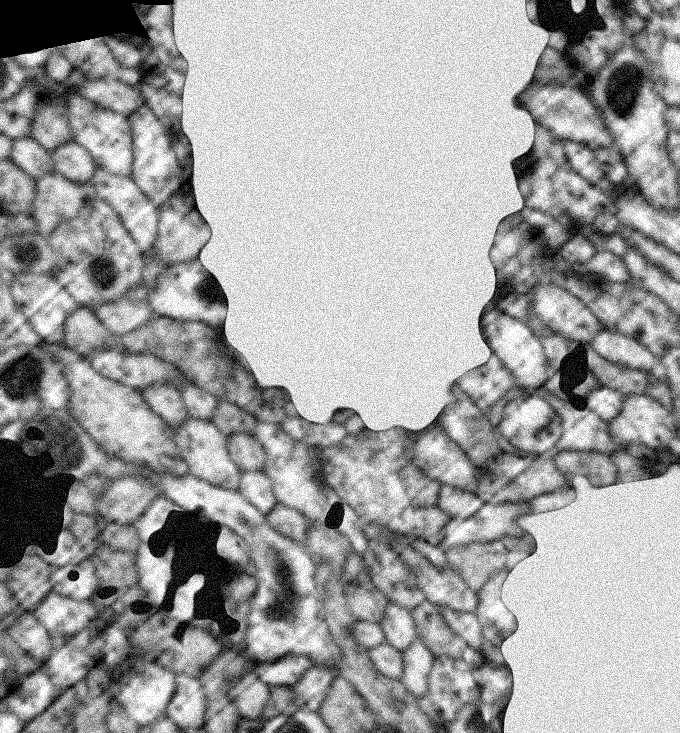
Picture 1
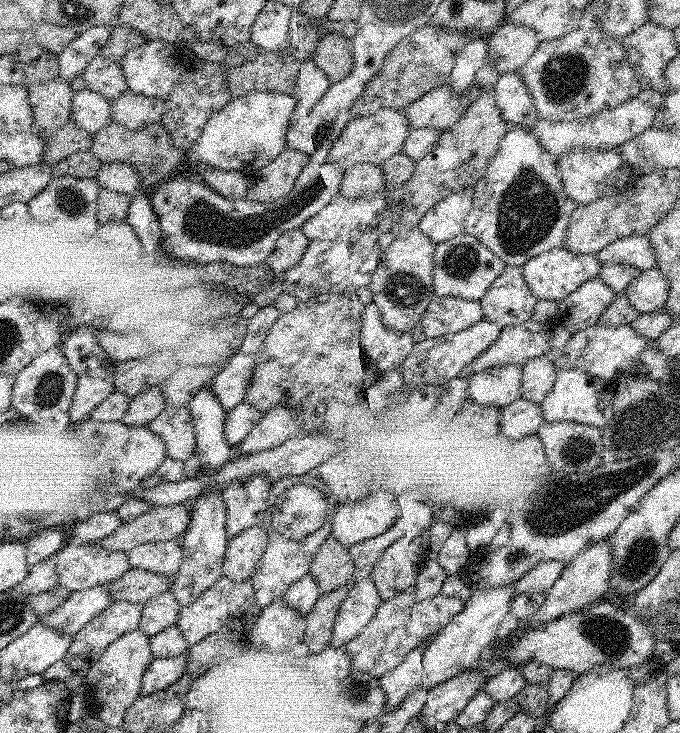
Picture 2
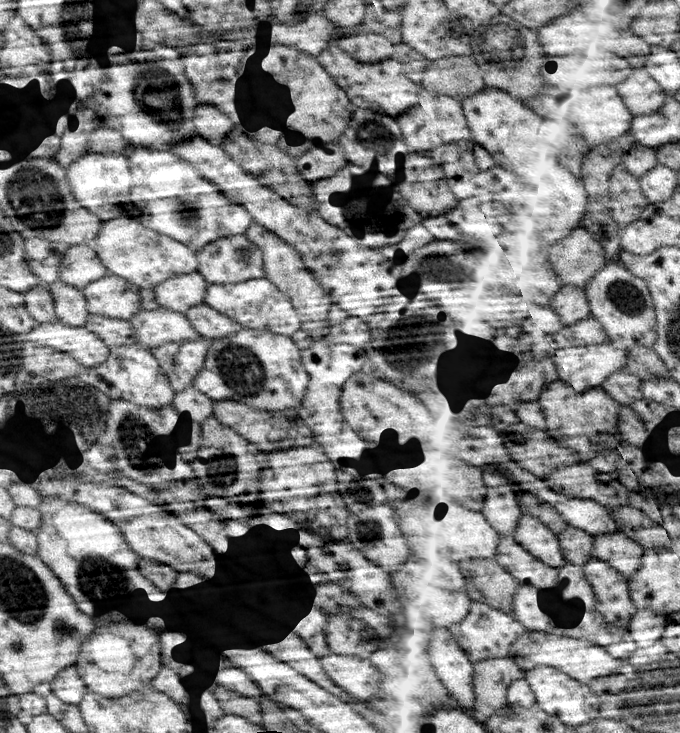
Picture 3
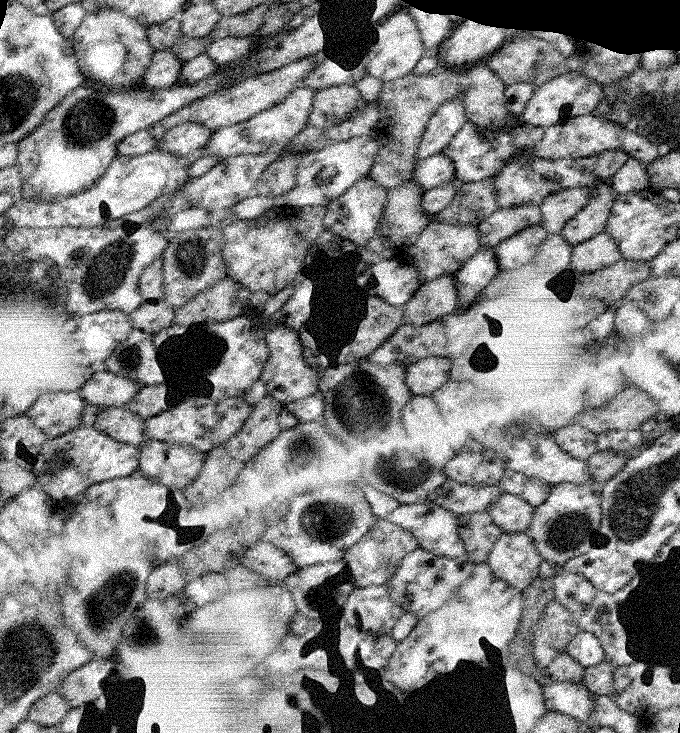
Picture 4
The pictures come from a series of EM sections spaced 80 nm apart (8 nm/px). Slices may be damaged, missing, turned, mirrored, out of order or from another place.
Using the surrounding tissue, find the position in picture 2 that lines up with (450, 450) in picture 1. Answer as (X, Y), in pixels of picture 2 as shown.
(291, 428)

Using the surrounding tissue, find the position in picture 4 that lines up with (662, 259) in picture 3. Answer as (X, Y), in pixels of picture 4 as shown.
(599, 573)

